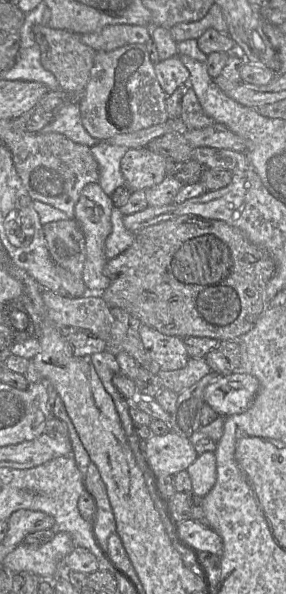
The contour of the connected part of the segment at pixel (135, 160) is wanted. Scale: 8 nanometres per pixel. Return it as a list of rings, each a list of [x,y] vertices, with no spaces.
[[[148,147],[131,148],[121,159],[121,172],[133,191],[147,190],[166,177],[166,158]]]

